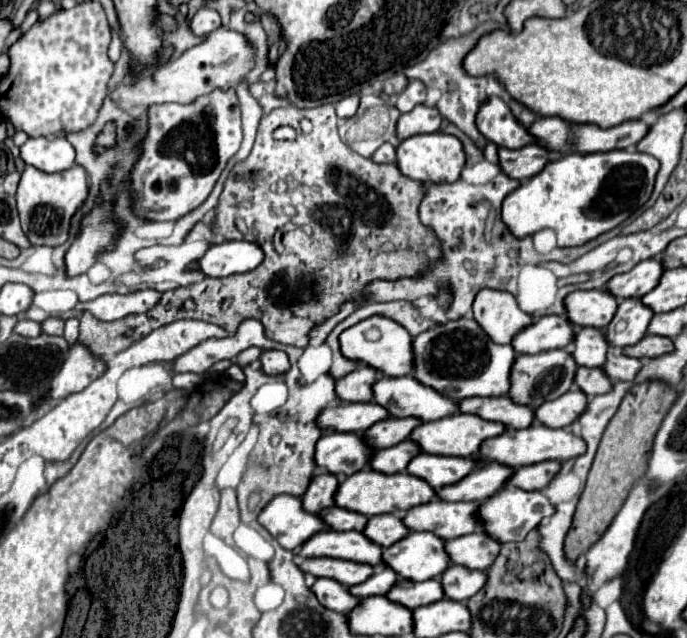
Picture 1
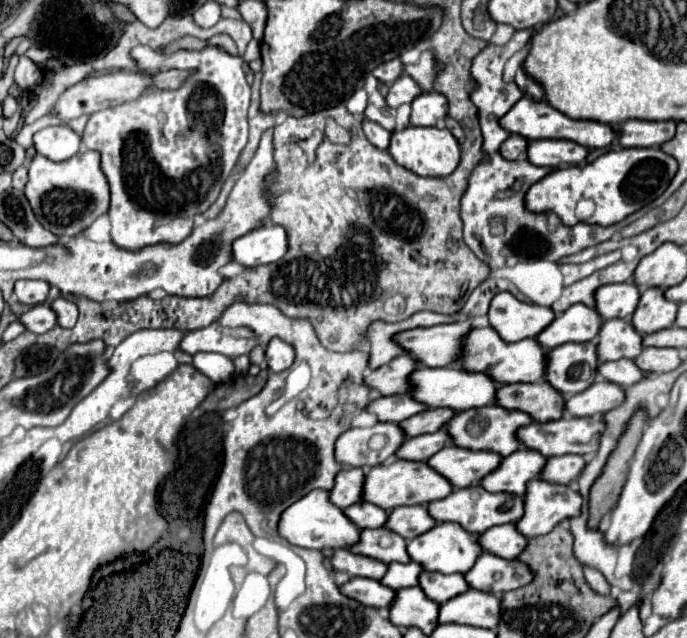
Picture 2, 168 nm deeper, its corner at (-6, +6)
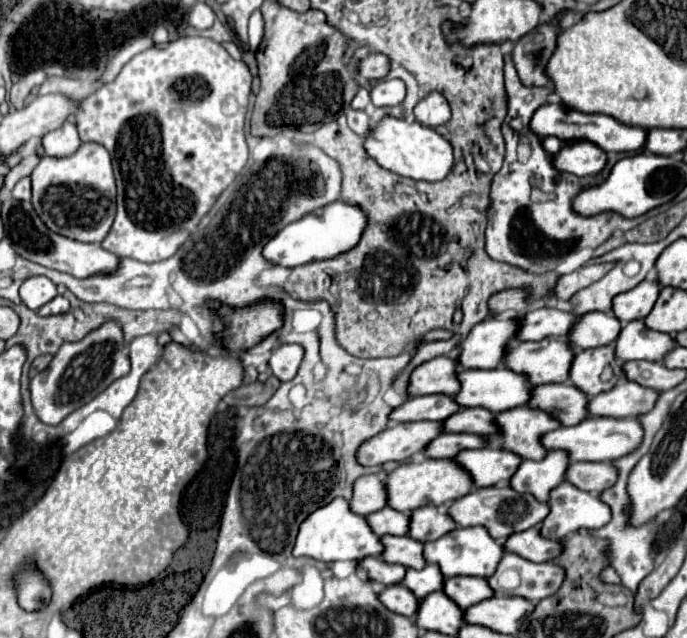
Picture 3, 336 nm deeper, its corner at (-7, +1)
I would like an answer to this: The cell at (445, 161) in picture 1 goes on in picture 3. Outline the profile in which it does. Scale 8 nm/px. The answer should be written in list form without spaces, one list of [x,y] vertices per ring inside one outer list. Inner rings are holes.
[[[382,117],[378,123],[374,123],[372,133],[364,137],[364,149],[384,169],[394,171],[402,177],[422,179],[422,181],[444,179],[454,163],[452,145],[442,135],[438,135],[434,129],[418,121],[408,123],[406,119],[398,119],[398,117]]]

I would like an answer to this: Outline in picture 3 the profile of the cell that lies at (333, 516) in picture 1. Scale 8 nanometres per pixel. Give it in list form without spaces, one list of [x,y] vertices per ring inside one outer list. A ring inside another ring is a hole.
[[[384,507],[376,513],[370,513],[366,519],[378,537],[382,537],[382,535],[408,535],[408,525],[410,525],[408,513],[400,513],[392,507]]]

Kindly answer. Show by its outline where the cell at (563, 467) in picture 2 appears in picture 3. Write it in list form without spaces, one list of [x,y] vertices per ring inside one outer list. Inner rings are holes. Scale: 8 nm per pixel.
[[[582,461],[582,463],[572,463],[568,467],[566,479],[582,491],[602,493],[604,489],[610,489],[616,483],[618,471],[610,461],[602,461],[602,463]]]

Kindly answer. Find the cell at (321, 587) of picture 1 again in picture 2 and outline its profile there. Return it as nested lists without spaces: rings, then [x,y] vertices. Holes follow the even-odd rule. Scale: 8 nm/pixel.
[[[351,578],[349,582],[339,586],[339,592],[343,592],[343,596],[363,606],[373,606],[373,608],[389,608],[395,596],[395,590],[369,578]]]

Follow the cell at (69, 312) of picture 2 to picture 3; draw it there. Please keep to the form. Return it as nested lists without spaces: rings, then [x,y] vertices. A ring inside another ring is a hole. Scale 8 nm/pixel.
[[[58,295],[50,303],[46,303],[44,307],[40,307],[36,313],[38,315],[60,315],[60,313],[68,313],[68,309],[70,309],[68,299],[64,299],[62,295]]]

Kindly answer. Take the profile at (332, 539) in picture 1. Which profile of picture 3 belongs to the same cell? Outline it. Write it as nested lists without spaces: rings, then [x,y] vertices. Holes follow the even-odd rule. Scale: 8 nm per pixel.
[[[384,535],[384,553],[382,559],[388,563],[400,563],[404,567],[424,569],[424,543],[412,537],[398,537],[398,535]]]

